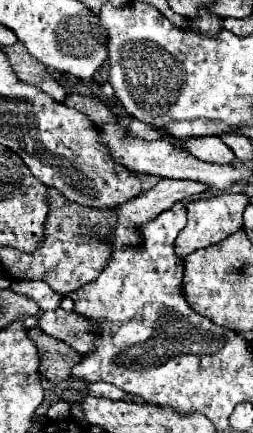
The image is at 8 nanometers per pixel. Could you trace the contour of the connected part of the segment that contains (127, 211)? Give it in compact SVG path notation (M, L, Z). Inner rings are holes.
M162 178L154 188L148 192L136 196L136 200L130 200L128 204L122 204L118 208L118 222L114 230L114 248L124 248L140 242L138 228L158 216L160 212L168 210L176 200L190 198L194 194L200 194L208 190L200 182L192 180L168 180Z

